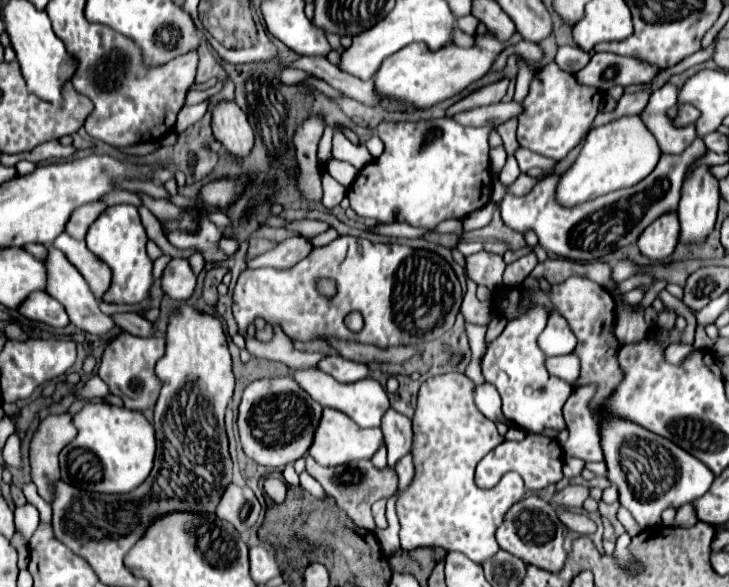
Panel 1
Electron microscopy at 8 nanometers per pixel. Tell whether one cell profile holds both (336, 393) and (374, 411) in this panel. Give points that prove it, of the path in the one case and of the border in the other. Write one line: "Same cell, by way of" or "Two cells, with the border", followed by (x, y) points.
Same cell, by way of (355, 403)

